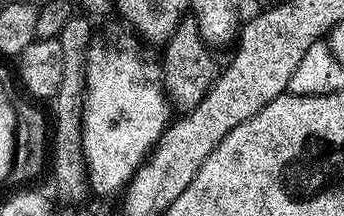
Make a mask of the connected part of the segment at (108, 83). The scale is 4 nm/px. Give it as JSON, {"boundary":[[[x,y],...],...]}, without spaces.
{"boundary":[[[117,31],[109,40],[98,38],[89,48],[93,51],[93,91],[84,91],[82,105],[82,155],[88,186],[97,195],[122,194],[170,126],[171,99],[165,89],[162,64],[145,52],[144,45],[131,32]]]}

